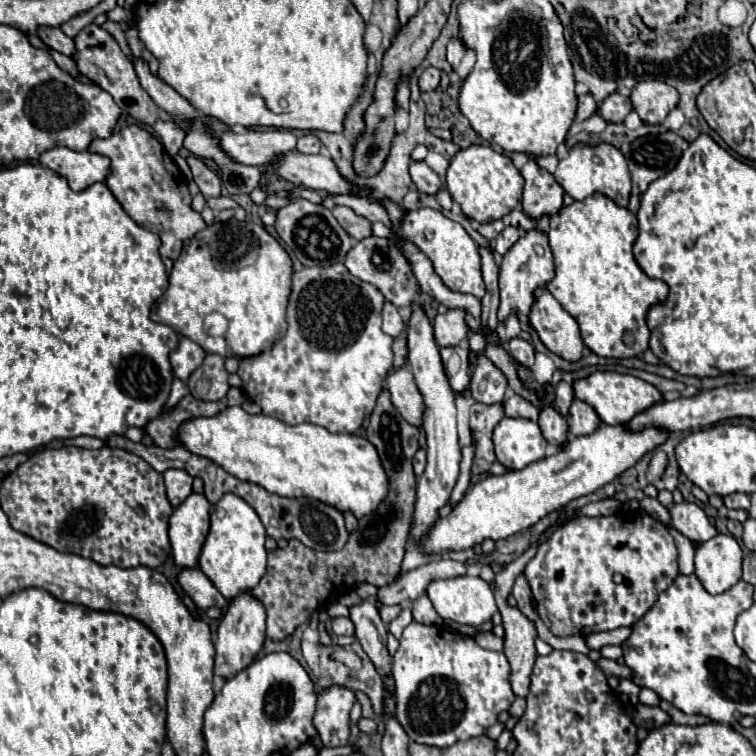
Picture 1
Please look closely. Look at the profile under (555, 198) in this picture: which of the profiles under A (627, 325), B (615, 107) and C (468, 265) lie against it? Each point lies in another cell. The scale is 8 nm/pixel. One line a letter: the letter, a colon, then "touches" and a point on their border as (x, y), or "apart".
A: touches (557, 210)
B: apart
C: apart

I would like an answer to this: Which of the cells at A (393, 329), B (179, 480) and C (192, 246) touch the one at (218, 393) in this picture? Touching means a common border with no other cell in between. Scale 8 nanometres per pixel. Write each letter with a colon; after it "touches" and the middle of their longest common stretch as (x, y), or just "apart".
A: apart
B: apart
C: touches (216, 354)

